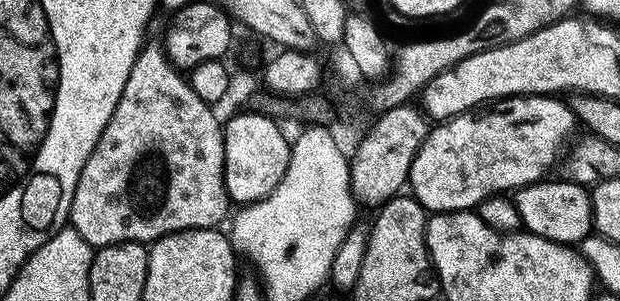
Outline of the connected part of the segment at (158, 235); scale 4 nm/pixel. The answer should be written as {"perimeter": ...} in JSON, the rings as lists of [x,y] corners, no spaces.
{"perimeter":[[[147,42],[142,50],[138,52],[136,61],[132,65],[132,73],[128,73],[128,81],[124,81],[124,93],[120,93],[120,101],[108,121],[104,125],[104,133],[100,133],[100,141],[96,141],[96,149],[84,161],[84,169],[80,169],[80,181],[76,181],[76,193],[72,193],[72,205],[70,206],[69,226],[84,237],[91,247],[97,249],[116,245],[117,243],[144,243],[153,244],[155,239],[163,239],[165,235],[171,235],[177,231],[187,231],[188,229],[208,229],[209,227],[218,229],[227,222],[231,214],[232,200],[226,191],[226,166],[224,165],[224,127],[214,116],[215,108],[211,104],[200,101],[196,97],[196,89],[188,82],[187,76],[179,68],[170,62],[166,55],[165,46],[161,42]]]}

